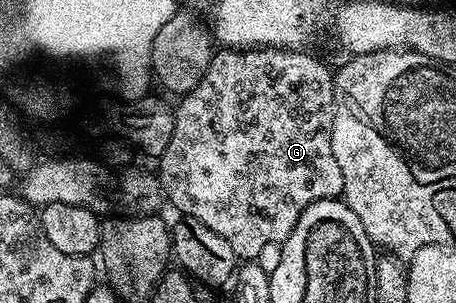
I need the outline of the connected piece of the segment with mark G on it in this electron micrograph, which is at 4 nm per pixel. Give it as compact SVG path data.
M260 46L260 47L258 47L258 48L252 48L252 49L249 49L249 50L233 50L233 49L230 49L230 48L219 48L219 49L216 49L216 50L215 50L215 51L214 51L214 53L212 53L212 56L211 56L211 59L210 59L210 60L209 60L209 68L205 68L205 76L201 76L201 80L197 80L197 88L193 88L193 89L192 89L192 90L190 90L190 92L188 92L188 93L187 93L187 94L185 94L185 95L182 95L182 97L180 97L180 98L179 98L179 99L178 99L178 102L179 102L179 106L178 106L178 102L177 102L177 105L176 105L176 106L175 106L175 107L174 107L174 111L175 111L175 123L174 123L174 124L173 124L173 136L169 136L169 144L168 144L168 145L167 145L167 147L166 147L166 148L165 148L165 152L164 152L164 153L163 153L163 154L160 154L160 155L158 155L158 158L157 158L157 162L159 162L159 170L158 170L158 169L157 169L157 177L158 177L158 179L159 179L159 185L160 185L160 187L161 187L161 194L162 194L162 197L163 197L163 198L164 198L164 199L166 199L166 201L167 201L167 198L168 198L168 200L169 200L169 201L171 201L171 202L172 202L172 204L173 204L173 205L175 205L175 206L176 206L176 208L177 208L177 209L179 209L179 210L180 210L180 212L181 212L181 213L183 213L183 215L182 215L182 217L183 217L183 218L184 218L184 219L189 219L189 218L192 218L192 219L193 219L193 220L201 220L201 224L205 224L205 228L213 228L213 232L217 232L217 236L221 236L221 237L222 237L222 238L223 238L223 239L225 239L225 240L229 240L229 244L230 244L230 245L231 245L231 247L232 247L232 248L233 248L233 252L234 252L234 253L235 253L235 257L236 257L236 259L239 259L239 260L255 260L255 259L256 259L256 258L257 258L257 256L258 256L258 253L259 253L259 252L261 252L261 248L263 248L263 247L264 247L264 245L265 245L265 244L273 244L273 243L274 243L274 242L280 242L280 243L283 243L283 242L284 242L284 241L285 241L285 239L287 239L287 238L288 238L288 237L289 237L289 235L290 235L290 234L291 234L291 233L292 233L292 232L293 232L293 228L294 228L294 227L295 227L295 225L296 225L296 224L297 224L297 220L298 220L298 219L299 219L299 217L300 217L300 216L301 216L301 212L305 212L305 208L306 208L306 207L307 207L307 206L308 206L308 205L309 205L309 204L313 204L313 203L314 203L314 202L316 202L316 201L317 201L317 200L329 200L329 199L330 199L330 198L339 198L339 197L340 197L340 195L342 195L342 192L343 192L343 177L342 177L342 176L341 176L341 167L339 167L339 165L338 165L338 164L337 164L337 156L333 156L333 140L332 140L332 139L331 139L331 133L332 133L332 132L333 132L333 116L334 116L334 115L335 115L335 79L334 79L334 77L333 77L333 70L332 70L332 67L330 67L330 68L329 68L329 67L327 67L327 66L326 66L326 64L325 64L325 63L323 63L323 62L322 62L322 60L321 60L321 59L319 59L319 58L314 58L314 56L313 56L313 55L311 55L311 54L307 54L307 53L311 53L311 52L304 52L304 51L303 51L303 50L276 50L276 49L274 49L274 48L272 48L272 47L270 47L270 46Z

